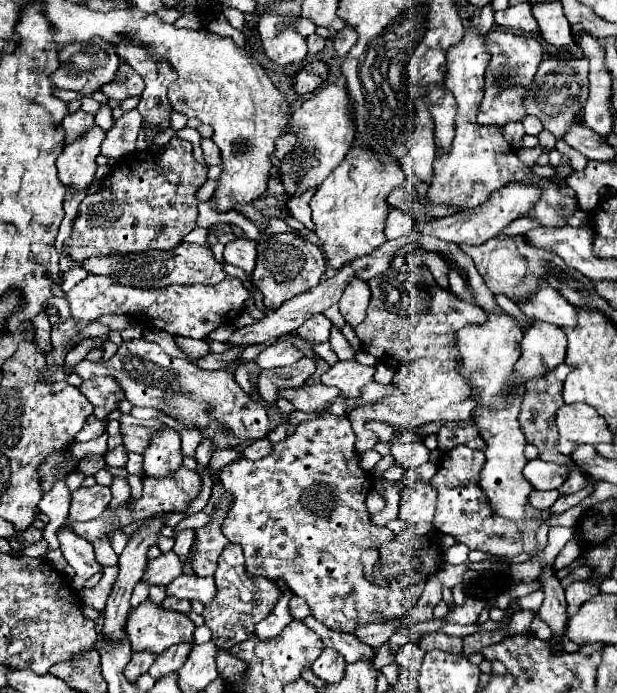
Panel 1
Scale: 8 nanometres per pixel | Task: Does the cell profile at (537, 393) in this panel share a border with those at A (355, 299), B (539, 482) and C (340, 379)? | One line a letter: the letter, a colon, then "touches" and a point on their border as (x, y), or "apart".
A: apart
B: touches (555, 463)
C: apart

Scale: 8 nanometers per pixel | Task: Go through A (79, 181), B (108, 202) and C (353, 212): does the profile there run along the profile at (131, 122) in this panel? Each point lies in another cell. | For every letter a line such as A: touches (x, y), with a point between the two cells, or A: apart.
A: touches (101, 143)
B: touches (126, 156)
C: apart

